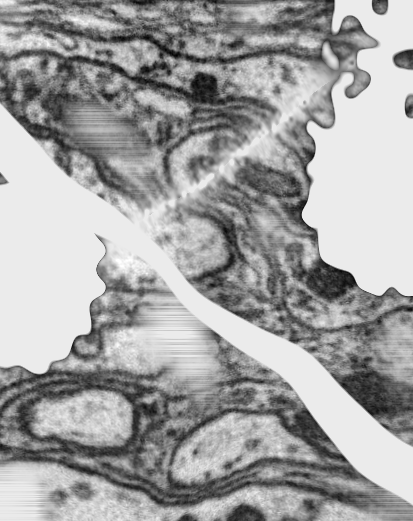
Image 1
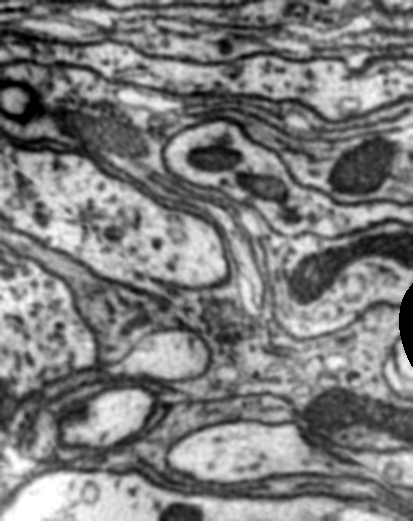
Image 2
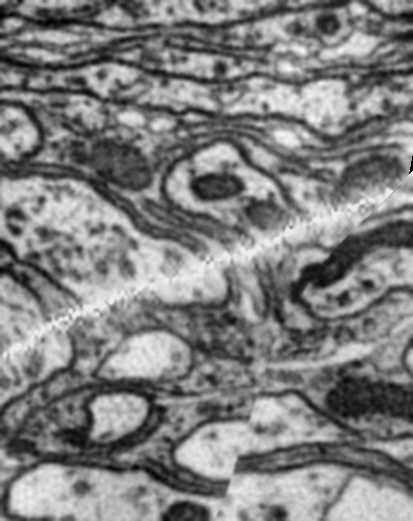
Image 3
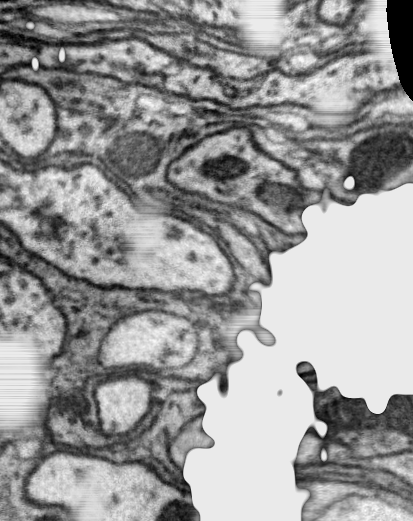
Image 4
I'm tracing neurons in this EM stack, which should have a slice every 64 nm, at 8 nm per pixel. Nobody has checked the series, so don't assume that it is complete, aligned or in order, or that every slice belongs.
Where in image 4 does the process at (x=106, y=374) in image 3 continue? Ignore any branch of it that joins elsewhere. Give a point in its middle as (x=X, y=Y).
(x=157, y=339)

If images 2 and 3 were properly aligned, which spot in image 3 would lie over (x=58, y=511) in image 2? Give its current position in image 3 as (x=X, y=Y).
(x=44, y=505)

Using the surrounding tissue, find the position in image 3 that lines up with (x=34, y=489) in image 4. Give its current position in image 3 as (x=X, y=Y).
(x=24, y=497)

